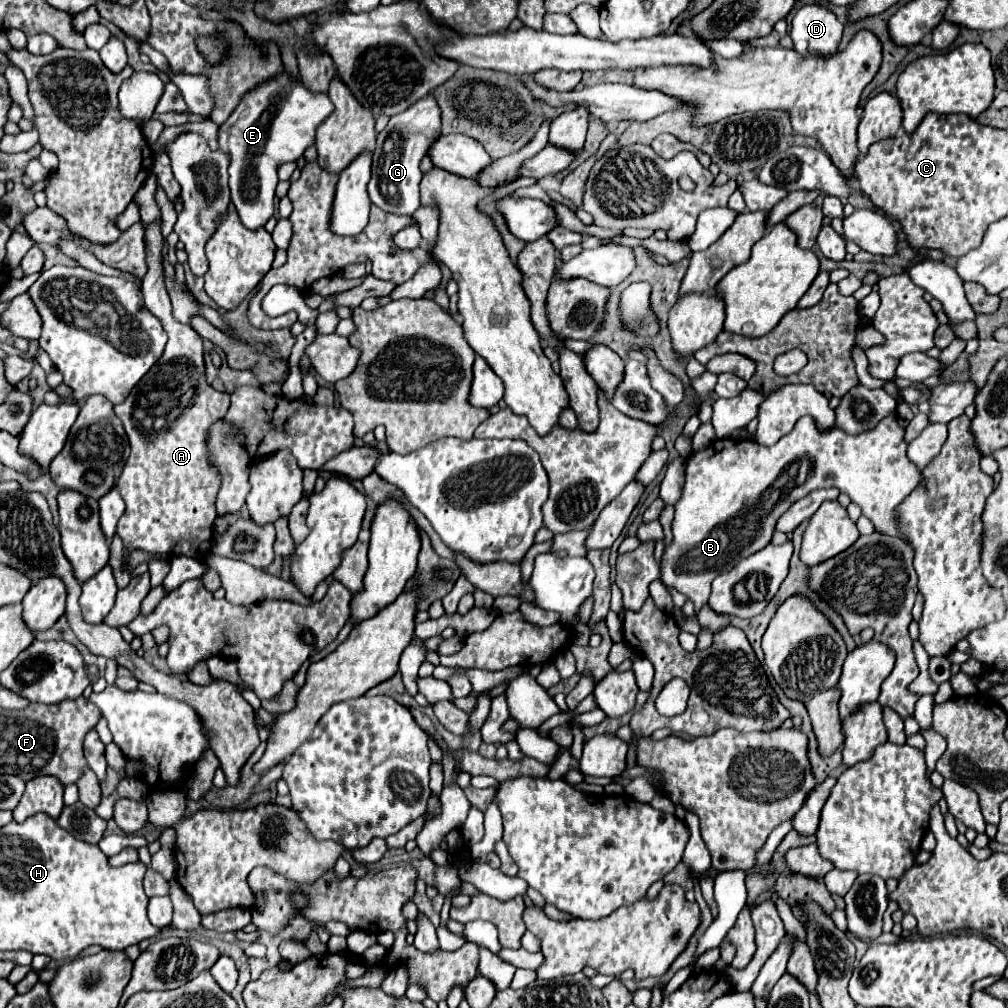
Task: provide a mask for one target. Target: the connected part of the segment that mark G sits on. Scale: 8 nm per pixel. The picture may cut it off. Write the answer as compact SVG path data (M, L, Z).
M427 94L425 98L409 106L405 112L389 118L385 130L377 134L377 146L373 152L369 198L375 206L405 216L411 216L419 208L419 182L421 182L419 162L439 136L441 136L441 108L433 94Z

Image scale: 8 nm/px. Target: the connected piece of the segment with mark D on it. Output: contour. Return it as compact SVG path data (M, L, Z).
M805 4L797 10L797 16L791 22L789 36L793 38L793 48L801 54L831 54L837 52L841 32L843 32L843 24L829 8L825 8L823 4Z

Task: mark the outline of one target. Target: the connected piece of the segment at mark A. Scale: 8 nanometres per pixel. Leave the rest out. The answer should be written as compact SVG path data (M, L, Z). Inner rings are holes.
M161 218L153 220L145 232L145 254L147 254L147 274L141 284L141 292L145 296L145 306L161 320L169 340L161 360L139 380L139 384L131 390L125 402L115 406L115 414L125 426L129 436L131 454L125 462L123 474L117 480L117 490L125 500L125 512L117 524L117 534L123 538L129 550L141 548L149 554L161 554L163 558L171 556L193 556L203 558L207 556L213 539L213 522L217 518L215 512L215 496L219 490L219 476L215 466L211 464L205 448L205 434L207 428L223 418L229 408L229 394L217 392L205 382L205 368L203 368L203 342L201 336L189 326L179 324L171 316L171 298L165 288L165 270L163 270L163 234L161 234Z

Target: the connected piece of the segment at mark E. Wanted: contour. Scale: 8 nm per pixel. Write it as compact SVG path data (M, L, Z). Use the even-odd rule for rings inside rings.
M281 70L251 88L235 106L231 116L219 126L219 150L229 156L231 202L247 228L261 228L273 216L279 166L299 160L303 152L315 144L319 124L323 124L333 110L335 106L325 92L311 92L299 76L293 78L287 70ZM249 170L257 178L253 184L247 184L245 180Z

